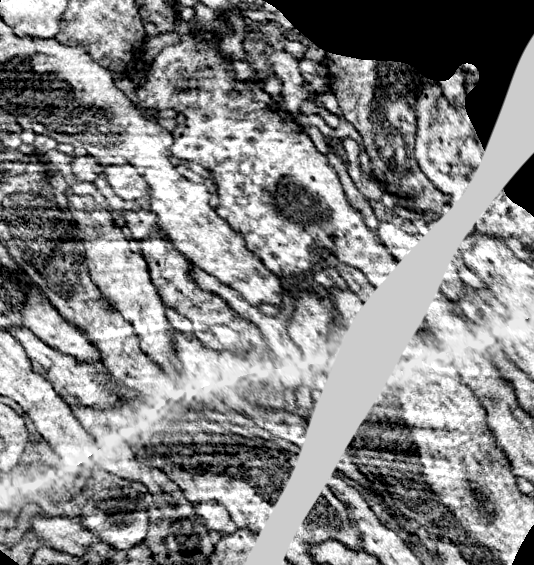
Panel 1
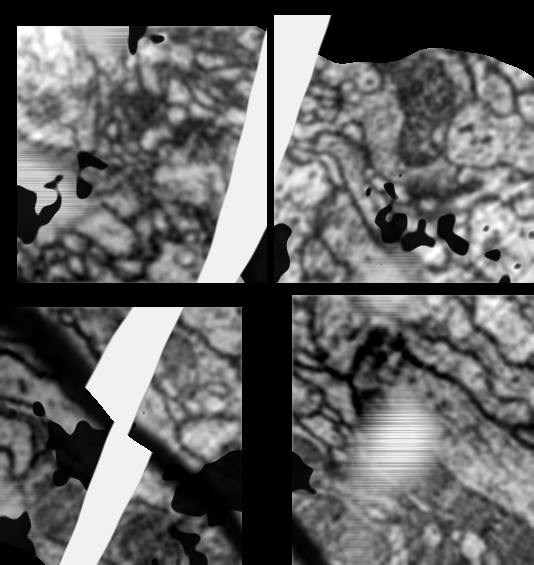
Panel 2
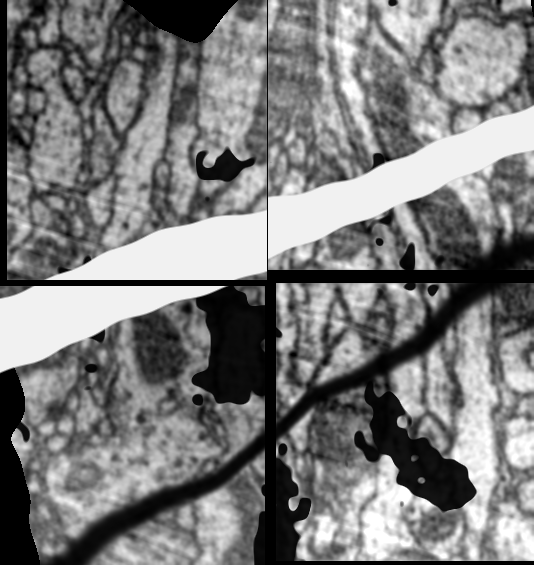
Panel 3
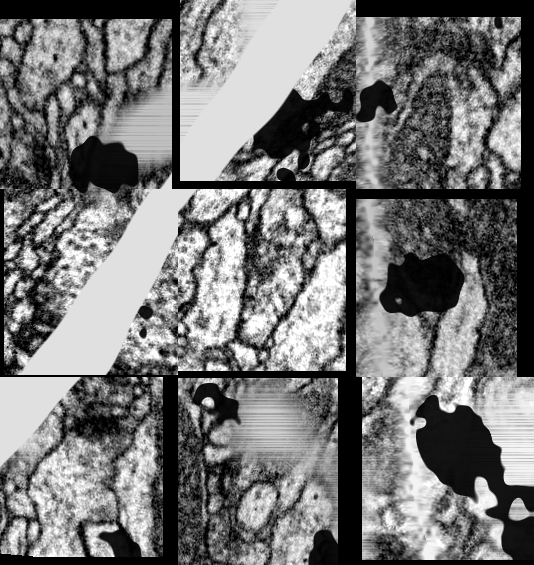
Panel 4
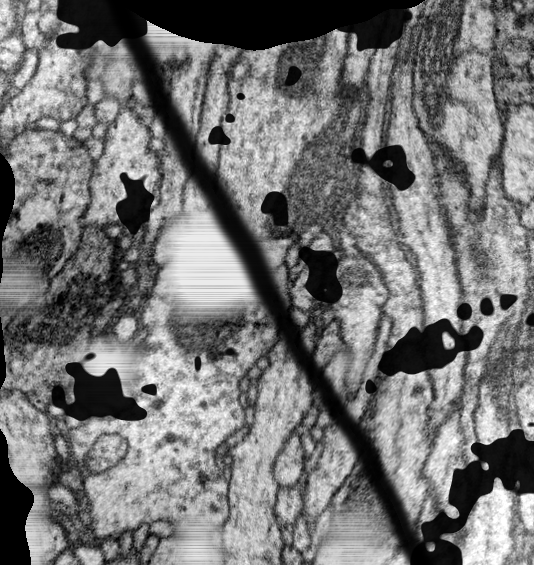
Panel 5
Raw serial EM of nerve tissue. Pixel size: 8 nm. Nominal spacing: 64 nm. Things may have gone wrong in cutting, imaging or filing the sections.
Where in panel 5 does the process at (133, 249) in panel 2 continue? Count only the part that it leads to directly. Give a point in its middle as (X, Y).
(289, 467)

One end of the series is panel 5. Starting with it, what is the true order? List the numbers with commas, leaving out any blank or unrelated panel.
5, 3, 1, 4, 2

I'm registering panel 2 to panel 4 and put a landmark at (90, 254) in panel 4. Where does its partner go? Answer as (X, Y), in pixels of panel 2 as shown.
(292, 189)

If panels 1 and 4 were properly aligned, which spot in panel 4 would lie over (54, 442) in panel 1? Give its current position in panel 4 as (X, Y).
(464, 353)

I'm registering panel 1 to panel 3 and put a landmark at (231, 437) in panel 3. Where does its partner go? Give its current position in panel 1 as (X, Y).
(169, 172)

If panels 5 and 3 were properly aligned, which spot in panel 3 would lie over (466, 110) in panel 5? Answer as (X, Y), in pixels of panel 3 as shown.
(408, 14)

